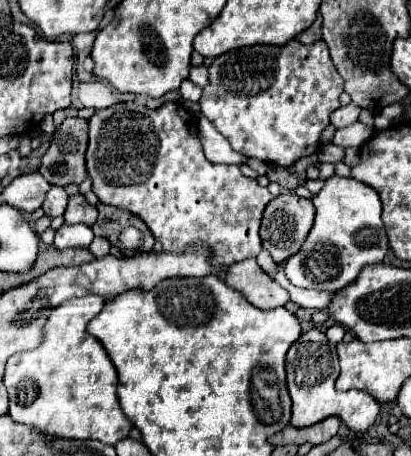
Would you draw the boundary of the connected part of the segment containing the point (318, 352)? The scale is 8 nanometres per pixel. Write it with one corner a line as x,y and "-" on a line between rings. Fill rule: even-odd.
311,328
289,348
287,352
287,388
293,400
293,416
291,426
307,428
329,416
337,416
345,428
355,436
365,436
377,424
379,418
379,402
367,390
349,390
337,392
335,380
339,376
339,360
335,352
335,344
331,344
319,328

